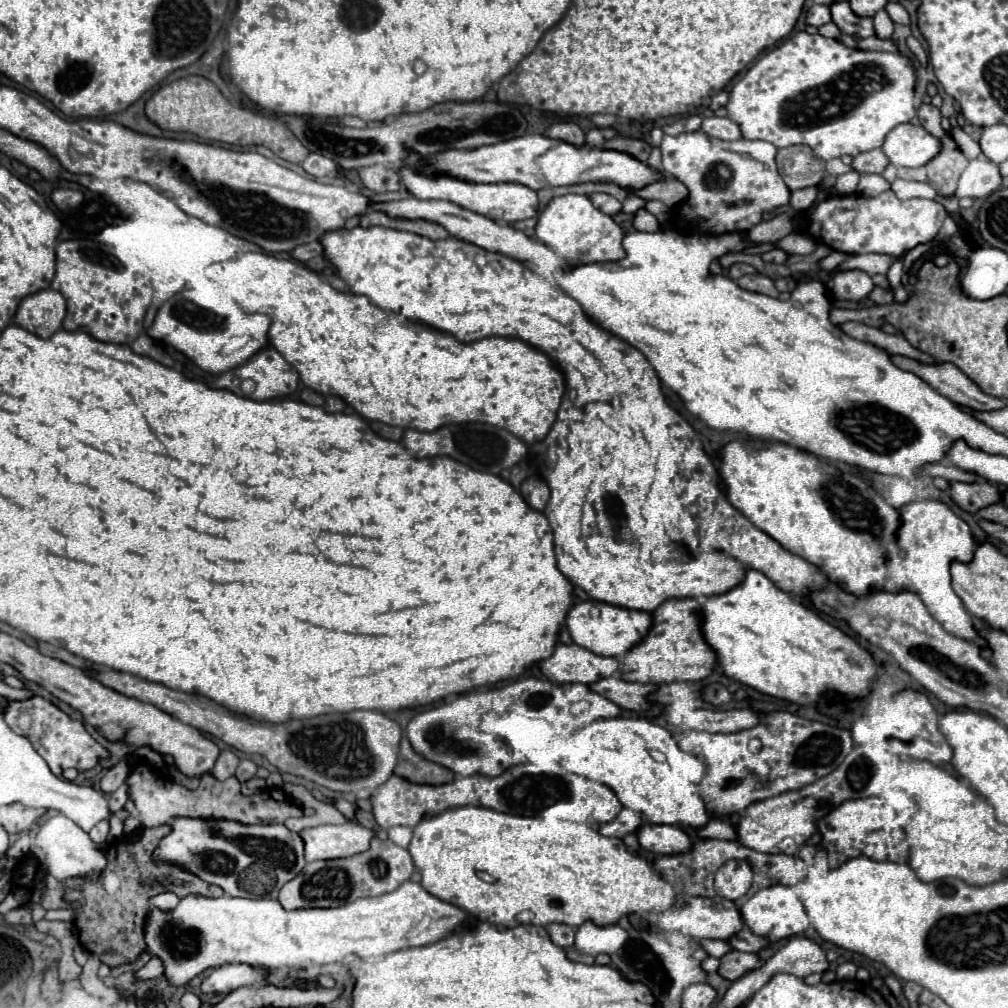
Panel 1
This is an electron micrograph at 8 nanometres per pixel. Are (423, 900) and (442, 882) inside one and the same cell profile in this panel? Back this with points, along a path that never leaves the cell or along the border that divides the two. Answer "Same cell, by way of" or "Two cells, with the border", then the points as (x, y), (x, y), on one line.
Two cells, with the border (421, 883), (432, 896), (462, 908), (468, 915)

